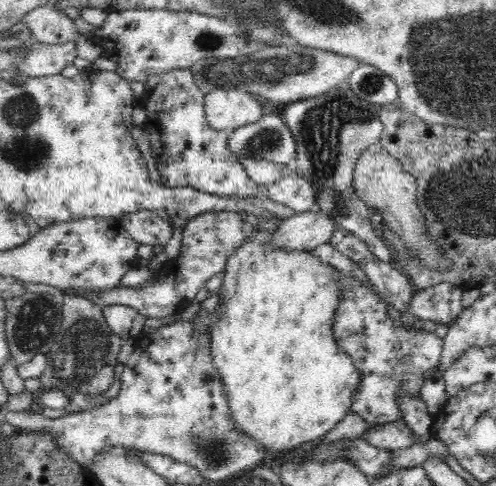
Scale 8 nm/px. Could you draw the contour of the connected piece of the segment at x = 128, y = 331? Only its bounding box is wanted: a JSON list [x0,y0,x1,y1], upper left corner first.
[102,304,147,342]

